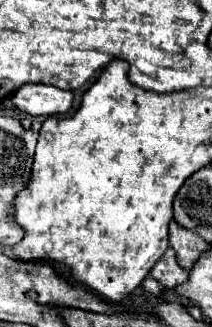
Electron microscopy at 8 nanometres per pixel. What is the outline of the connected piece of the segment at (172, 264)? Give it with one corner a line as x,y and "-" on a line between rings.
167,248
165,254
161,256
161,260
153,266
151,270
151,276
161,282
165,288
177,288
179,284
187,282
189,278
189,272
183,270
177,260
175,260
175,250
173,248

